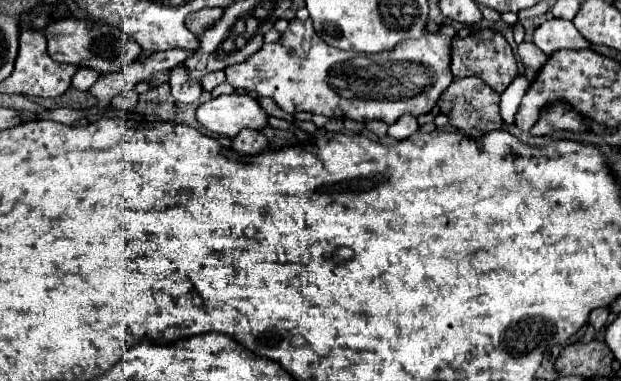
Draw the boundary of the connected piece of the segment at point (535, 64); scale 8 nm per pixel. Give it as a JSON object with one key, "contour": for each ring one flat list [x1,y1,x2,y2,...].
{"contour":[[521,42,517,50,519,50,519,56,521,56,521,60,523,60,523,64,527,68,541,70,543,64,547,62,547,56,535,44,531,44,531,42]]}

